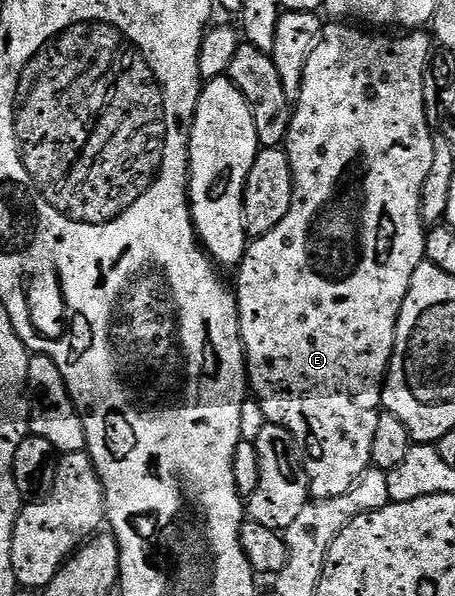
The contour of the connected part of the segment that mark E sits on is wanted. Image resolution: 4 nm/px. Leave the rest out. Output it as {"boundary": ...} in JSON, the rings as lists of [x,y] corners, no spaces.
{"boundary":[[[348,22],[328,23],[323,25],[322,39],[316,43],[316,49],[306,62],[300,97],[294,102],[296,113],[290,116],[288,125],[286,151],[292,171],[292,205],[286,218],[282,218],[282,222],[278,222],[274,230],[264,236],[255,237],[249,243],[238,265],[235,273],[236,284],[234,283],[236,304],[240,308],[240,337],[244,343],[244,358],[248,362],[251,395],[261,404],[267,423],[282,426],[292,436],[302,457],[308,490],[313,501],[338,498],[339,495],[346,494],[355,487],[372,463],[374,430],[378,430],[382,415],[382,393],[388,374],[388,363],[392,361],[392,351],[396,345],[396,327],[402,302],[412,285],[414,270],[418,270],[418,266],[426,260],[426,225],[420,213],[420,195],[426,182],[426,174],[430,174],[430,165],[434,162],[433,125],[424,109],[424,75],[429,70],[430,57],[433,55],[433,37],[424,30],[396,34],[400,36],[383,36],[380,33],[383,31],[365,30]]]}

